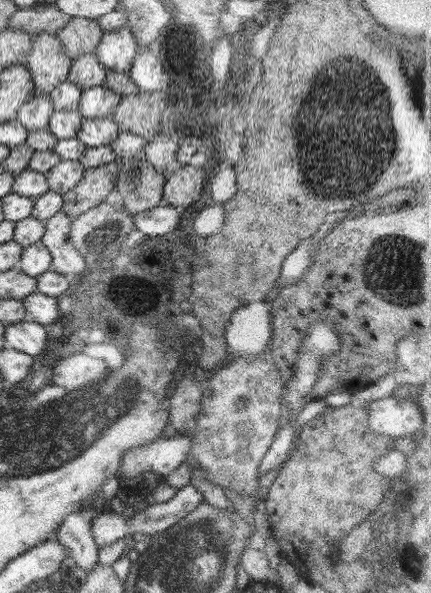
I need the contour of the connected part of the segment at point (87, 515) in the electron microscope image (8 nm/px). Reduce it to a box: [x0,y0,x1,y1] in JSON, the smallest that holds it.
[49,508,99,573]

